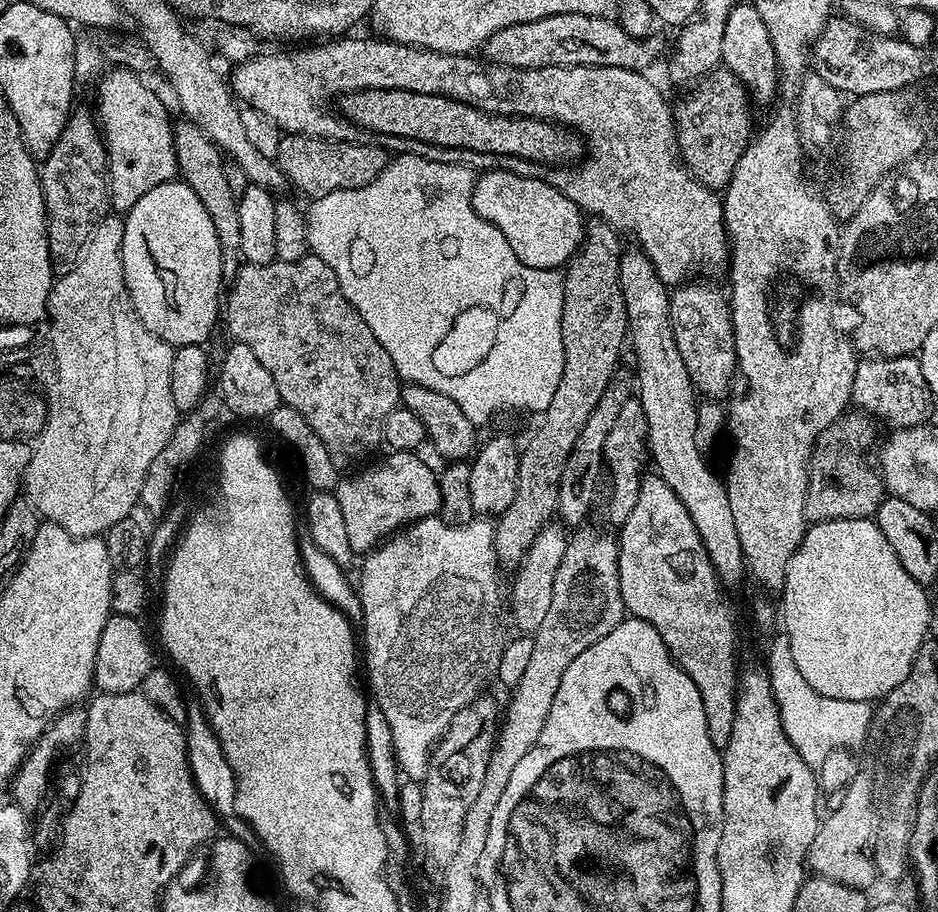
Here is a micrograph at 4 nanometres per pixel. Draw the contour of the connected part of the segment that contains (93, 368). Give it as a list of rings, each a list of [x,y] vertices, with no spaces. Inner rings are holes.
[[[109,214],[102,217],[98,226],[94,226],[76,265],[53,283],[48,295],[46,336],[50,341],[50,356],[52,352],[52,364],[56,369],[52,372],[52,385],[48,388],[48,417],[42,420],[42,427],[31,447],[32,457],[28,463],[28,469],[22,473],[22,488],[45,521],[62,526],[72,536],[100,536],[107,533],[108,528],[114,526],[114,522],[133,515],[132,507],[137,507],[142,484],[148,476],[150,466],[154,462],[154,458],[158,458],[162,446],[166,446],[170,434],[176,429],[178,419],[178,409],[174,406],[174,394],[170,390],[174,349],[162,338],[150,334],[150,330],[146,330],[146,326],[142,326],[142,322],[130,302],[130,294],[122,270],[123,233],[124,221],[119,215]]]

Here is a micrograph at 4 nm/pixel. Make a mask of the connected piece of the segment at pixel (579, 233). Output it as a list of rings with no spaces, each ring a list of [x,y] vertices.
[[[498,166],[481,171],[472,191],[472,205],[486,222],[502,230],[502,238],[510,242],[510,250],[531,268],[563,269],[584,242],[585,213],[566,194],[539,178],[526,178]]]

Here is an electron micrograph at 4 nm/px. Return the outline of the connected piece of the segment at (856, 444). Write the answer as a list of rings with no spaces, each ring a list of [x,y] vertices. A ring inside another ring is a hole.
[[[852,410],[822,430],[808,459],[805,521],[866,520],[875,517],[878,506],[884,501],[886,489],[873,461],[871,464],[864,457],[864,443],[875,438],[876,427],[878,424],[873,417]]]

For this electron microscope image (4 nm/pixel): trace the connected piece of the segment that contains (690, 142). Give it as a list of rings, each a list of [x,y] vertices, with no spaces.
[[[723,66],[707,72],[692,90],[693,92],[674,108],[680,158],[684,167],[700,183],[713,190],[723,190],[728,187],[734,174],[734,166],[738,166],[738,158],[742,158],[748,141],[754,135],[753,105],[743,82],[729,68]]]

